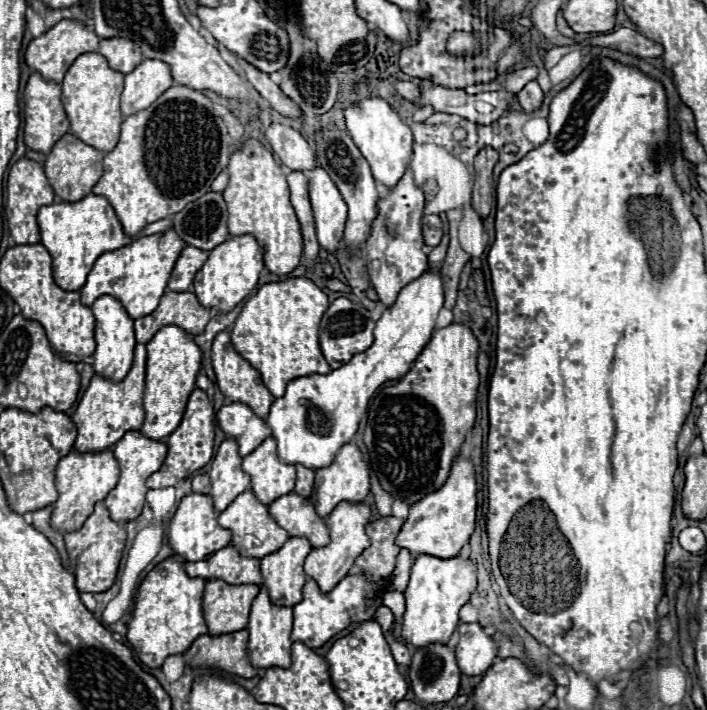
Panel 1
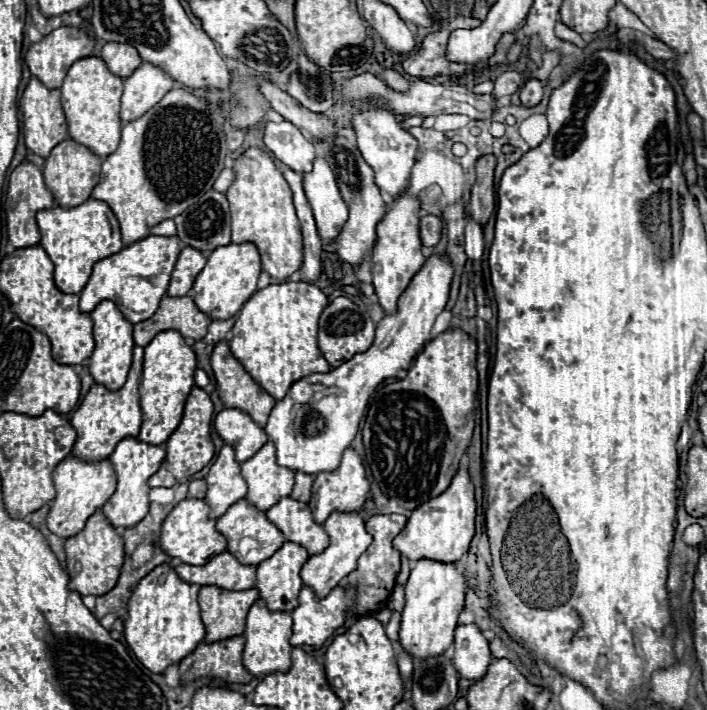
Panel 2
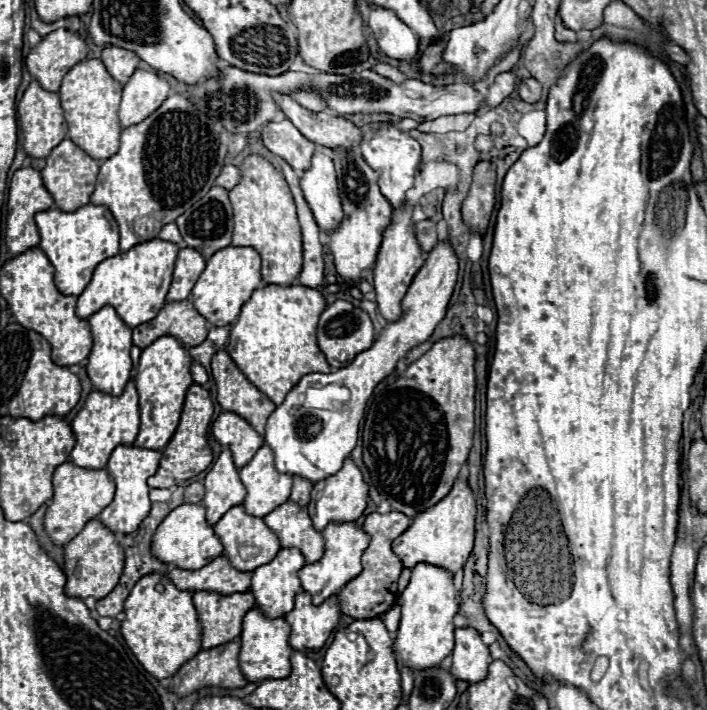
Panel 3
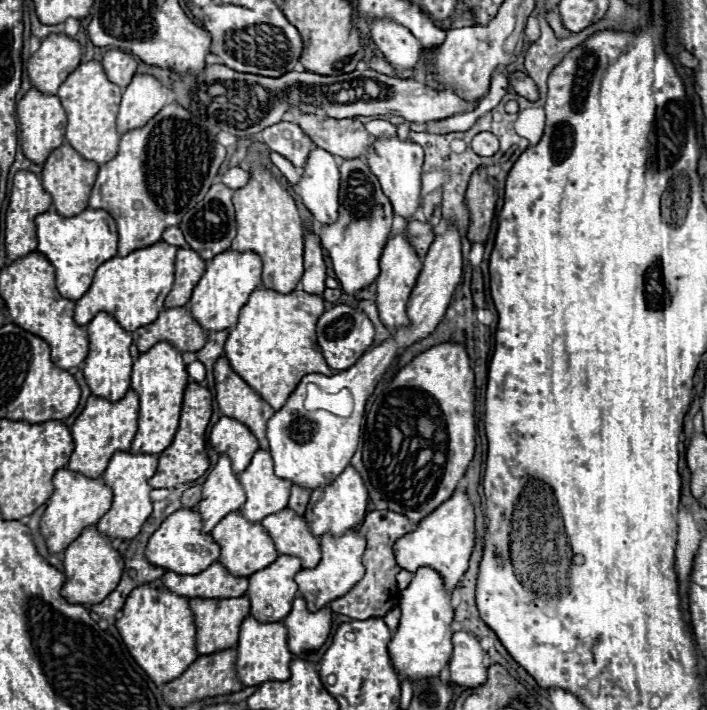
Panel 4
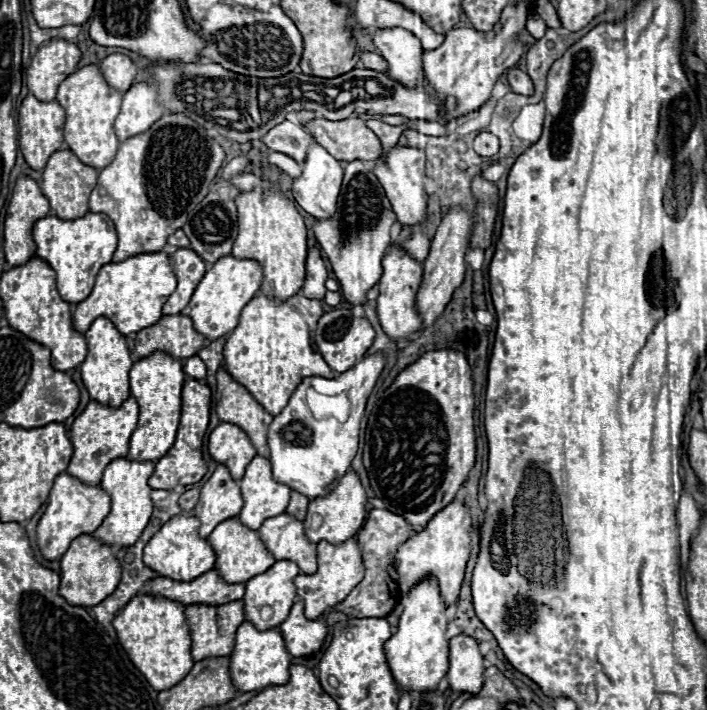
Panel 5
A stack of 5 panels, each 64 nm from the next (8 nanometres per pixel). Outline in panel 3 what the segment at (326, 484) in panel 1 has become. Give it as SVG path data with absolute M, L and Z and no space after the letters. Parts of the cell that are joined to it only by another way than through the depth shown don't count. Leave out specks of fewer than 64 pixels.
M348 456L344 460L344 466L342 466L340 472L336 472L334 476L324 478L322 482L318 482L314 486L312 500L314 500L312 522L314 522L316 530L322 530L328 522L346 522L346 520L360 518L362 512L364 512L364 508L366 508L366 500L368 500L368 484L364 482L360 468Z

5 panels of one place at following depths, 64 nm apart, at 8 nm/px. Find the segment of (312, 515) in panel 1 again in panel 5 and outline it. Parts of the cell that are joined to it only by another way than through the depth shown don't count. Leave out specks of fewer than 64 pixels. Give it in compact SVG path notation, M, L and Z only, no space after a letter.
M284 512L280 516L266 518L260 526L260 536L276 560L296 562L302 574L316 572L316 544L308 540L304 524L294 516Z

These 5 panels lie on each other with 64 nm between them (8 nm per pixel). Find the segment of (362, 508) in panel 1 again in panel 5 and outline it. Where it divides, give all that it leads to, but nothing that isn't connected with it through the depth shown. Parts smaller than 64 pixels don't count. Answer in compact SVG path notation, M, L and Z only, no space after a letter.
M348 538L342 544L330 544L326 540L318 542L318 570L314 574L298 574L294 584L298 588L298 596L304 602L304 612L308 618L318 618L332 608L336 602L342 602L352 588L364 578L362 564L362 546L356 538Z

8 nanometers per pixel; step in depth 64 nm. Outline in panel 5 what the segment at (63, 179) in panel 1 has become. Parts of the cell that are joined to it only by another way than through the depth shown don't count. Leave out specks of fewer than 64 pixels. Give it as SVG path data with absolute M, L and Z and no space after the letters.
M58 150L50 156L44 174L42 174L42 192L44 196L50 200L50 206L54 210L54 214L62 220L74 220L80 218L88 212L88 196L92 192L92 188L96 186L96 178L98 178L98 170L82 164L74 152L70 150Z

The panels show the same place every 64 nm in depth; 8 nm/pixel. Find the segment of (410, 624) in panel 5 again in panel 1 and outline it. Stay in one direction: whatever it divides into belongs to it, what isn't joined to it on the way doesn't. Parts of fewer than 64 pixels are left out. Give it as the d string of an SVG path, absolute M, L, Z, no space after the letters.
M420 554L414 560L406 596L406 612L402 638L412 646L428 646L432 642L448 642L458 626L458 612L476 590L476 566L462 554L454 558L436 558Z

